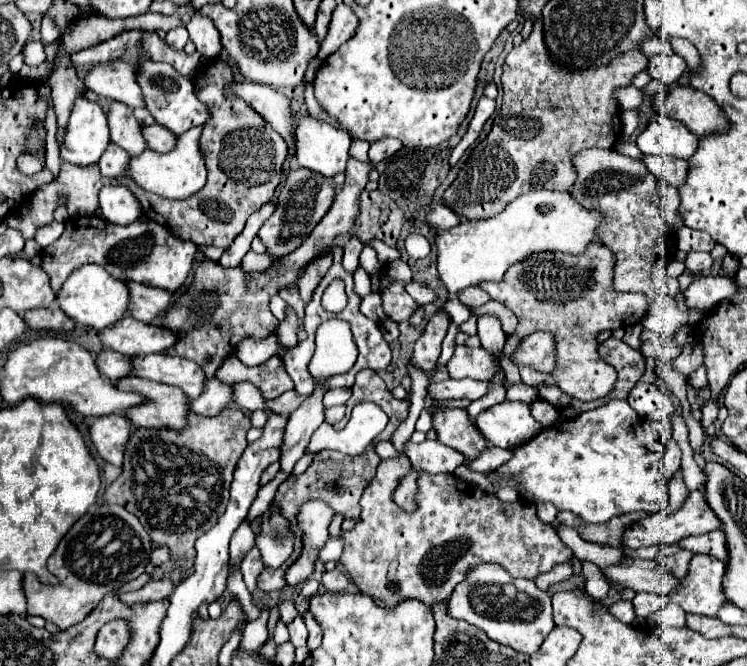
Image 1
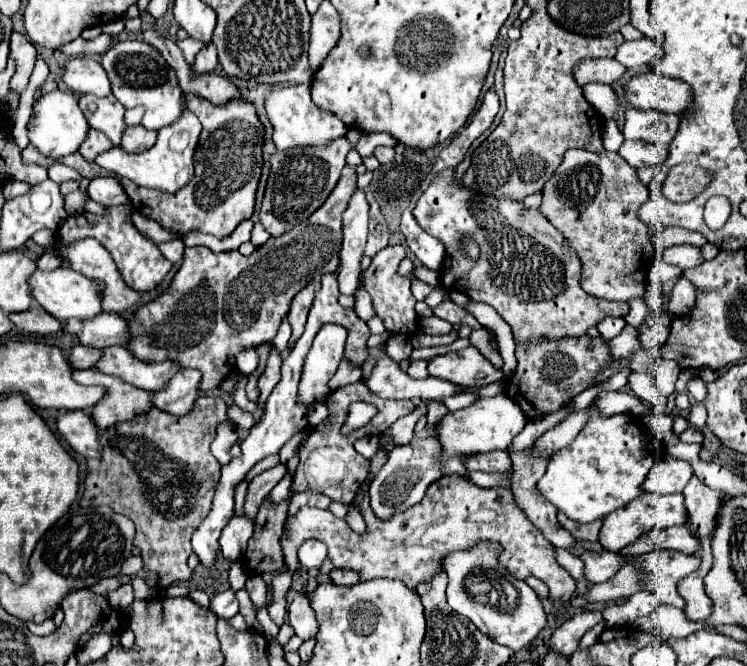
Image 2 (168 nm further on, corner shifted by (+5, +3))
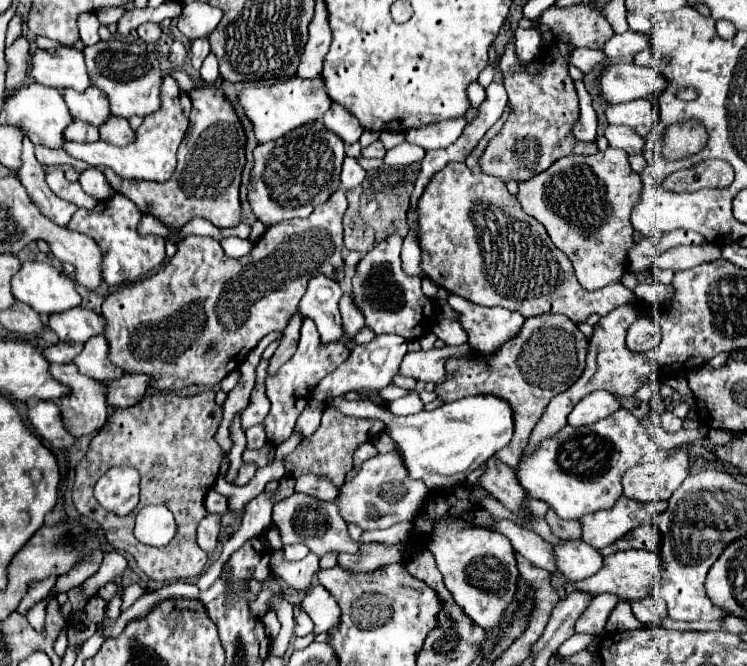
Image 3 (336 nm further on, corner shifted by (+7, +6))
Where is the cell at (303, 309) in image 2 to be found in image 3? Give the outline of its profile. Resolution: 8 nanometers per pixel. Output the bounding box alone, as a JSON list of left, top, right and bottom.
[267,314,303,376]

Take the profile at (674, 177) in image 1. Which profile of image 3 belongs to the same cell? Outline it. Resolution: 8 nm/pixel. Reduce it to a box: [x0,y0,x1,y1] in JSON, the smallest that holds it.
[603,124,643,154]

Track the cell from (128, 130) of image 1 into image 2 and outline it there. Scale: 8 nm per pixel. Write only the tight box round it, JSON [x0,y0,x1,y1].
[79,95,127,145]

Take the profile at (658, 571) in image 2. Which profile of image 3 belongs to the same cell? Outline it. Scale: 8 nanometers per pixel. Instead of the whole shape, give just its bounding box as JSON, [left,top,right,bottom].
[573,550,661,600]

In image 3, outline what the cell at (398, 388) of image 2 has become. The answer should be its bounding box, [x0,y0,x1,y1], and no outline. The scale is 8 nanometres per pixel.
[313,334,407,400]

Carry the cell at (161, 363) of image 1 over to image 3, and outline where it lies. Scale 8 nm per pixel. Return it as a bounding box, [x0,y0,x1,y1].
[73,336,123,380]

